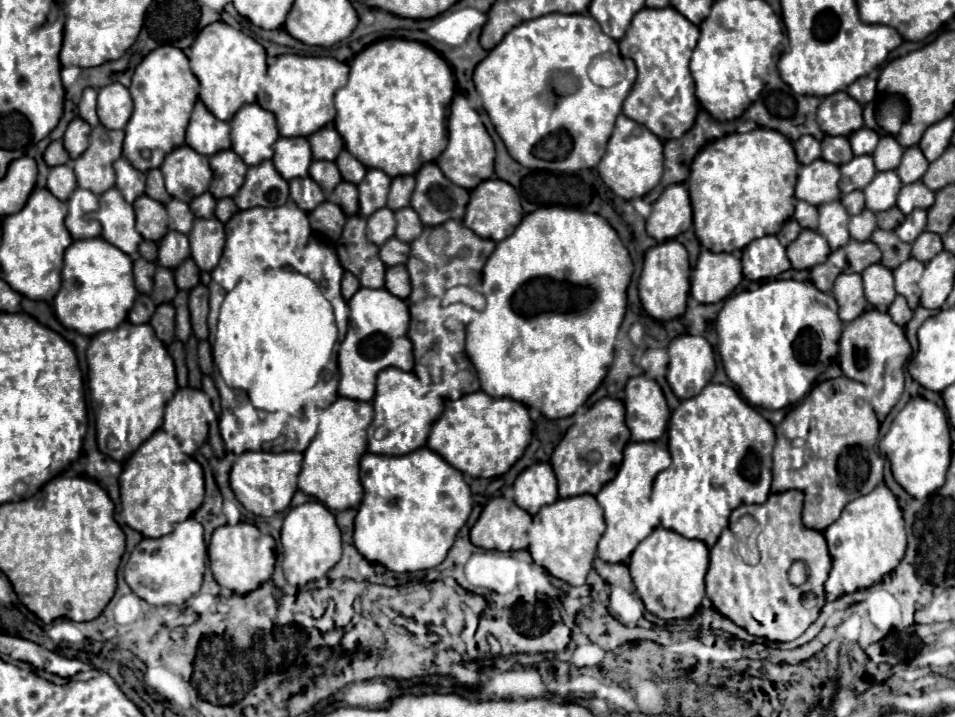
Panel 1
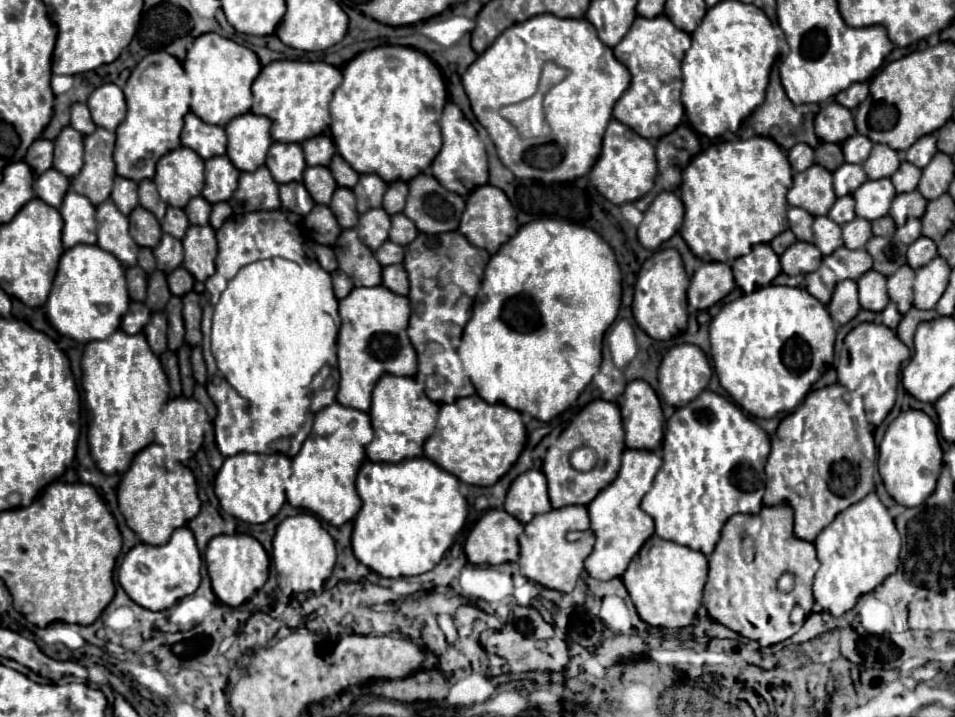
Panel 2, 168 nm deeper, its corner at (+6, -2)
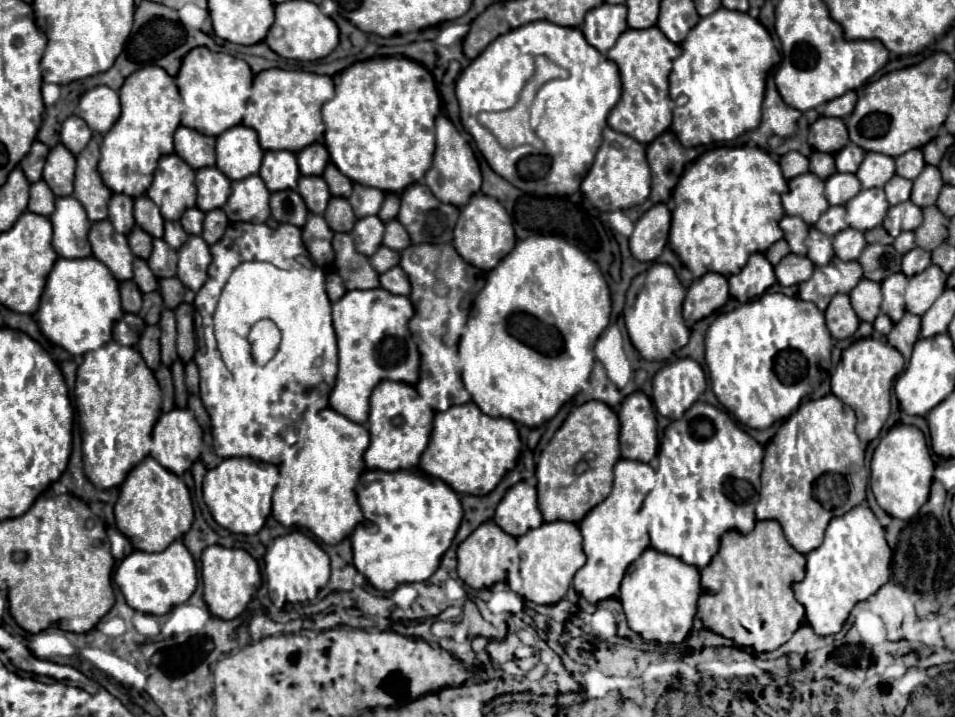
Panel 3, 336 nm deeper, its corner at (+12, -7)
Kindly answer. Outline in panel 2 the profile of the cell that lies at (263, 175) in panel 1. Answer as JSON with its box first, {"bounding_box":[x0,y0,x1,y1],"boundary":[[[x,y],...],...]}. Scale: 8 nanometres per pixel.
{"bounding_box":[228,166,278,214],"boundary":[[[260,166],[254,172],[242,172],[238,190],[228,202],[234,214],[248,214],[254,210],[278,210],[278,184],[274,182],[266,166]]]}

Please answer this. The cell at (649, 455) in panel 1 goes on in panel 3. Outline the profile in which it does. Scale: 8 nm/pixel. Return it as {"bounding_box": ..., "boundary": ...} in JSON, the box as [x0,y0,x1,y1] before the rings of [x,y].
{"bounding_box":[574,459,654,603],"boundary":[[[620,459],[614,467],[614,473],[616,479],[612,493],[594,509],[590,509],[590,513],[578,525],[584,537],[582,549],[586,555],[586,565],[574,575],[574,589],[582,593],[582,597],[586,597],[590,603],[618,597],[620,579],[624,577],[628,563],[638,559],[640,551],[650,545],[648,531],[638,523],[638,511],[644,497],[654,485],[654,469],[650,463]]]}

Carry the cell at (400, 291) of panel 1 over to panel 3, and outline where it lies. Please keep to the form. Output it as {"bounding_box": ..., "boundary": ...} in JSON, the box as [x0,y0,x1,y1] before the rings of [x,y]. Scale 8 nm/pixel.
{"bounding_box":[380,267,410,295],"boundary":[[[392,267],[390,271],[380,275],[380,287],[394,293],[394,295],[408,295],[410,293],[410,283],[408,275],[400,267]]]}

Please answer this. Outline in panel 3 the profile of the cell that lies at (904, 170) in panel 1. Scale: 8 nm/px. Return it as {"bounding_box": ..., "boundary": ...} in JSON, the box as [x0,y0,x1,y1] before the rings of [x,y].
{"bounding_box":[884,175,912,205],"boundary":[[[894,175],[894,177],[884,185],[884,191],[886,191],[886,195],[888,195],[890,205],[908,201],[908,199],[910,199],[910,191],[912,191],[912,181],[910,181],[910,179],[904,179],[904,177],[900,177],[900,175]]]}

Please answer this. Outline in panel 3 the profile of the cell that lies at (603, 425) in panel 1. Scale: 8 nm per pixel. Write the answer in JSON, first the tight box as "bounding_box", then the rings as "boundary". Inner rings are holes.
{"bounding_box":[536,401,620,523],"boundary":[[[588,401],[568,415],[564,425],[554,433],[548,447],[542,451],[536,465],[538,505],[544,521],[560,519],[580,523],[580,519],[584,519],[584,515],[596,507],[596,503],[610,495],[614,465],[620,459],[618,431],[620,423],[616,413],[602,401]],[[588,451],[594,453],[594,459],[588,461],[588,469],[584,473],[576,473],[576,465]]]}

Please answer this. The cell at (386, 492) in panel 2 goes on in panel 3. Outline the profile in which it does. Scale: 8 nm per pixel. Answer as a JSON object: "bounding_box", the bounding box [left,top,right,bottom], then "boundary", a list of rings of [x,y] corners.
{"bounding_box":[350,469,462,591],"boundary":[[[368,469],[360,475],[356,495],[366,523],[360,523],[350,535],[354,551],[354,567],[380,591],[392,591],[402,583],[426,581],[438,569],[440,557],[446,553],[460,527],[462,505],[458,493],[452,491],[452,487],[448,487],[442,479],[426,475],[420,469],[394,471],[394,473]]]}

